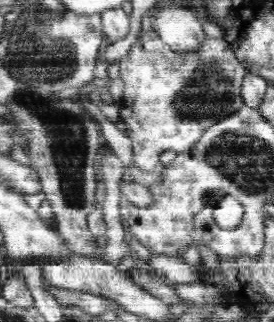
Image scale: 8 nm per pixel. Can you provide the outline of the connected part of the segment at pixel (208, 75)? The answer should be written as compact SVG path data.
M149 29L130 46L128 53L119 60L119 66L119 76L126 83L124 99L118 102L119 115L131 131L133 163L138 170L157 173L157 165L163 152L190 152L202 137L203 130L240 111L244 105L241 85L248 72L241 61L238 61L232 44L228 45L225 39L212 40L206 37L193 52L182 52L170 49L153 29Z

